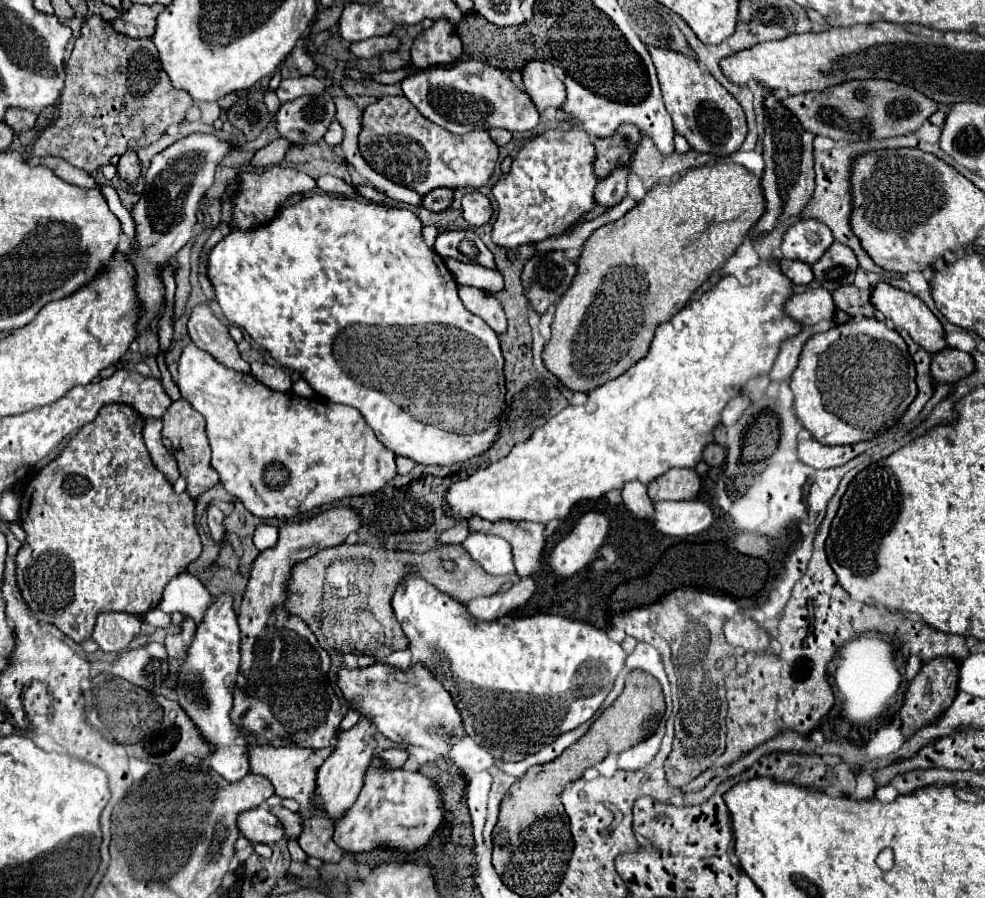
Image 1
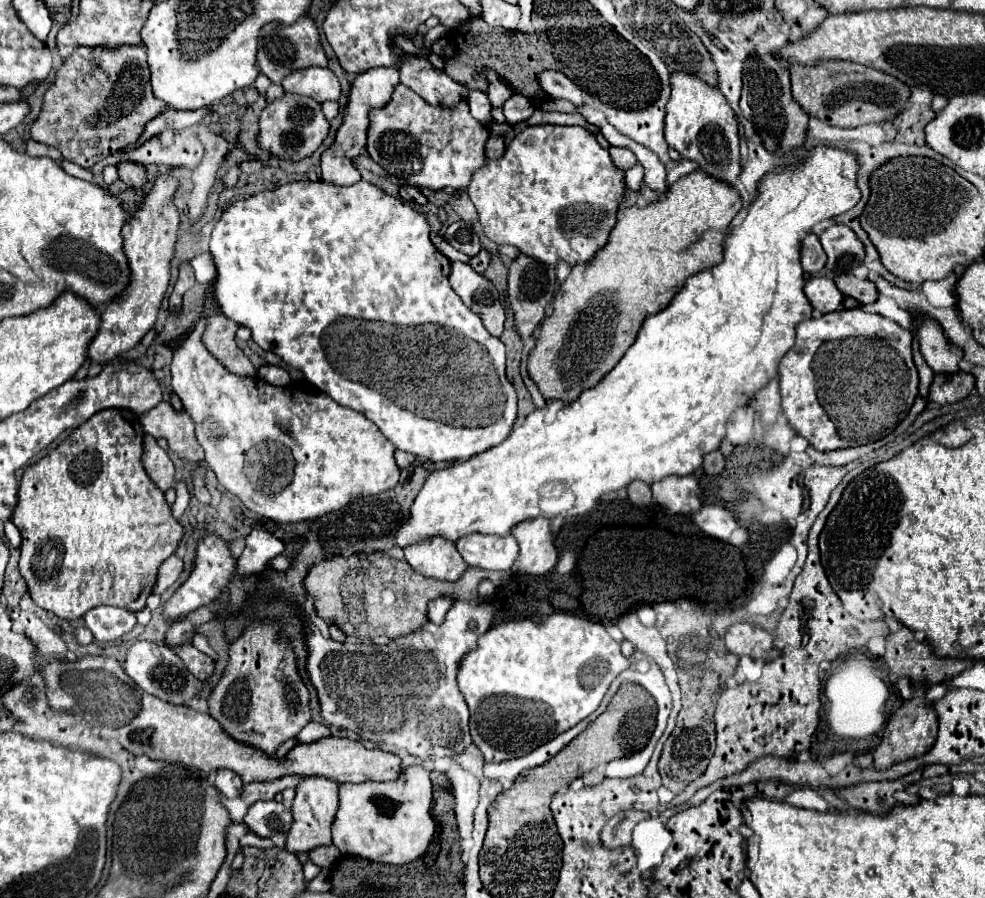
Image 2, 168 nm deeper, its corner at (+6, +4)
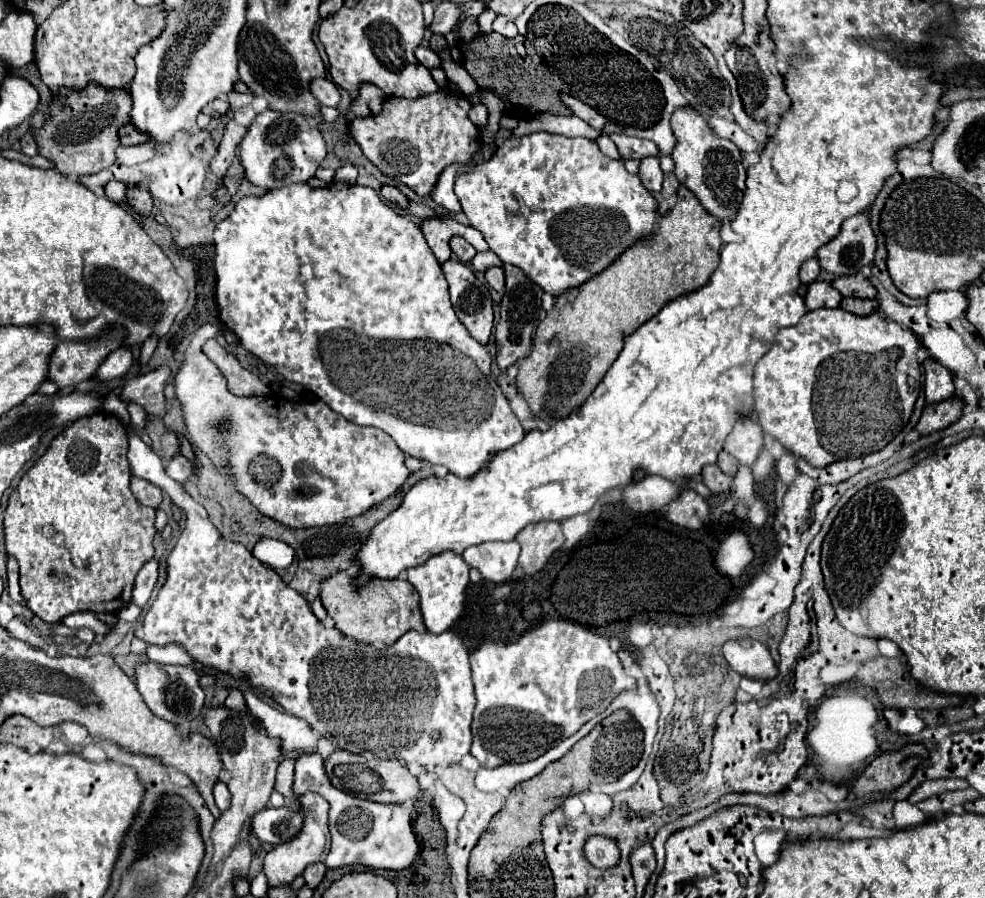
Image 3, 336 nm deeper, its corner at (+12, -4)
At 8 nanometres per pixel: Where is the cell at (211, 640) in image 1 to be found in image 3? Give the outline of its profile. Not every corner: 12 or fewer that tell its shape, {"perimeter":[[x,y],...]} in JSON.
{"perimeter":[[226,784],[214,786],[214,800],[222,812],[230,808]]}

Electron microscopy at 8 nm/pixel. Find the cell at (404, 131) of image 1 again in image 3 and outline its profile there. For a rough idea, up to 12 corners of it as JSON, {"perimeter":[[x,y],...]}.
{"perimeter":[[388,96],[350,132],[386,176],[428,196],[480,146],[468,96]]}

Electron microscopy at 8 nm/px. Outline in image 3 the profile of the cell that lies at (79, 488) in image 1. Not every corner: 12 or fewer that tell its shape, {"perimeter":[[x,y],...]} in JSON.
{"perimeter":[[106,412],[64,428],[4,510],[44,622],[116,612],[152,560]]}

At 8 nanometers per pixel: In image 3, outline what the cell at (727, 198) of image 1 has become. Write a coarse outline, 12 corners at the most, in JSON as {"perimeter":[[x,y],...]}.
{"perimeter":[[680,186],[652,238],[558,296],[516,388],[578,410],[626,336],[708,282],[720,226]]}

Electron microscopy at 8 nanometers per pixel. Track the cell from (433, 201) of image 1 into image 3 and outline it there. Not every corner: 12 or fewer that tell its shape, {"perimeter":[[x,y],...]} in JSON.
{"perimeter":[[384,184],[380,194],[386,202],[406,208],[406,198],[398,188]]}

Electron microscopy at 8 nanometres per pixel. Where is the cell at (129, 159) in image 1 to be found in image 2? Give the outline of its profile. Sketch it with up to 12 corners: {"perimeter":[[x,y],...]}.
{"perimeter":[[118,162],[120,180],[130,188],[146,184],[146,168],[136,162]]}

